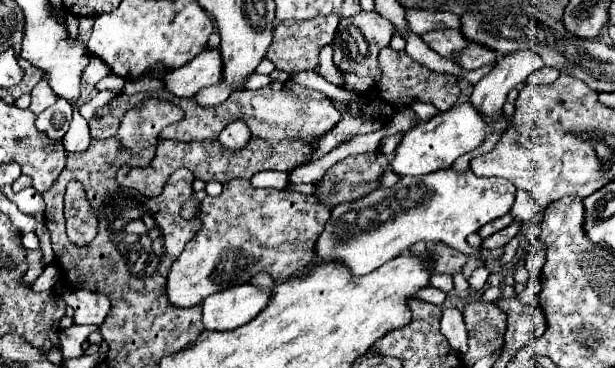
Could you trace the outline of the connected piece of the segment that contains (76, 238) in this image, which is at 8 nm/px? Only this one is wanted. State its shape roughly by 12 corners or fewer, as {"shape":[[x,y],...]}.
{"shape":[[80,182],[64,196],[66,234],[86,246],[98,232],[96,214]]}

